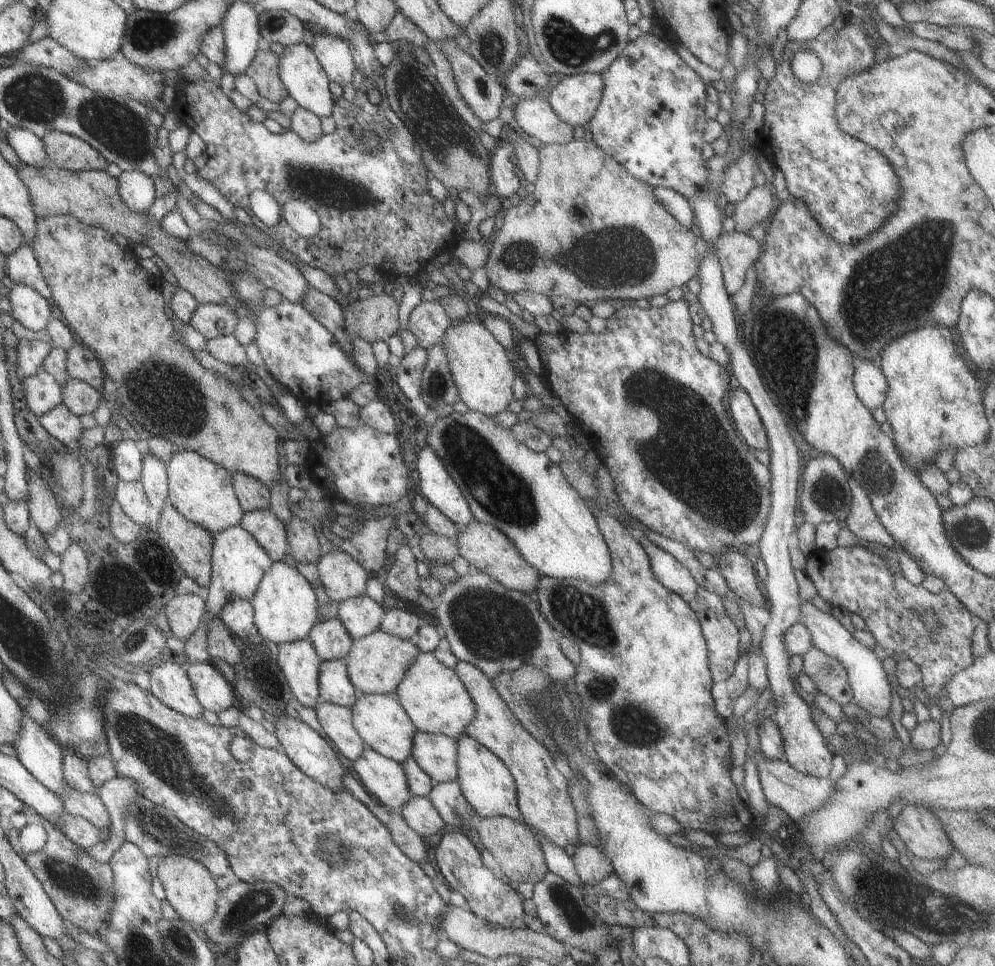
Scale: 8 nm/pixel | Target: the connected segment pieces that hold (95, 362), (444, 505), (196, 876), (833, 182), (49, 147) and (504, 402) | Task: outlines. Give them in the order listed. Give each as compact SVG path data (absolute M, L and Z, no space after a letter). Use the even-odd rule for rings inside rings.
M73 344L67 349L67 373L70 379L83 380L102 390L105 373L97 354L84 344Z
M426 445L423 449L417 452L416 468L418 470L418 483L414 490L424 494L424 498L428 504L436 507L446 518L449 518L453 523L456 523L460 528L471 523L473 514L468 502L464 498L462 491L450 476L448 469L444 466L443 460L440 460L436 451L432 447Z
M166 855L159 863L157 876L164 887L165 899L178 913L180 919L190 923L197 930L212 920L216 914L220 893L216 888L215 878L203 864L182 855Z
M841 14L833 20L818 36L806 42L786 41L782 57L776 63L774 76L768 81L763 104L766 108L765 121L758 134L754 147L762 153L768 161L782 171L787 182L787 189L792 197L802 201L815 216L818 224L834 240L850 244L871 235L888 216L896 210L896 202L900 198L900 186L890 162L868 148L868 144L852 140L852 136L845 135L838 127L835 117L835 96L842 79L854 75L855 72L865 71L874 63L876 49L870 46L874 36L864 26L853 26L848 22L849 16ZM800 49L811 50L822 61L823 70L820 78L813 83L798 80L791 71L791 58L794 51Z
M48 131L42 139L49 162L64 170L98 169L104 171L109 165L100 151L80 137L60 131Z
M457 321L444 332L441 345L445 348L448 368L453 376L459 400L470 411L478 411L493 417L506 407L513 398L513 382L518 375L513 354L508 352L483 325L478 322Z

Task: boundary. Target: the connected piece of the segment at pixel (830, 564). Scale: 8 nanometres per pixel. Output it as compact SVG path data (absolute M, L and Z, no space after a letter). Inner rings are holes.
M856 546L817 549L806 557L803 571L812 580L819 596L832 607L840 606L862 617L866 630L876 640L870 650L875 651L881 661L890 657L896 662L908 659L918 665L928 697L935 700L946 696L947 680L968 669L975 661L971 642L976 620L950 589L933 593L922 585L913 585L902 572L897 575L891 571L878 553ZM926 611L932 611L937 616L937 631L923 621L921 614Z

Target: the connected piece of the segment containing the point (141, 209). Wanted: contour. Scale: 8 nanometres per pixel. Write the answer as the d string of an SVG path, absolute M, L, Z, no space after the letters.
M122 171L117 178L118 192L132 212L146 213L156 200L156 184L142 171Z

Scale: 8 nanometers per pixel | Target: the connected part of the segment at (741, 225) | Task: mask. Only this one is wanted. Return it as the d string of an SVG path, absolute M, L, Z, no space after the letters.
M770 183L756 185L741 201L729 206L737 231L749 234L753 226L773 214L778 205L774 191Z

